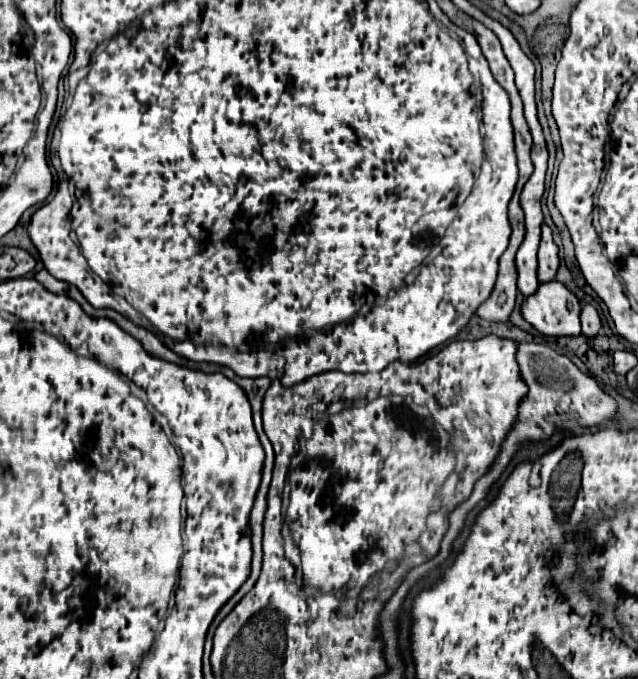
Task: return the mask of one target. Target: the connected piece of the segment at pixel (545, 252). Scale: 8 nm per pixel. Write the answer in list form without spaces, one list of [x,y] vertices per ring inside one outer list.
[[[543,224],[543,236],[539,246],[539,282],[551,282],[555,280],[559,270],[559,250],[553,242],[551,228]]]

